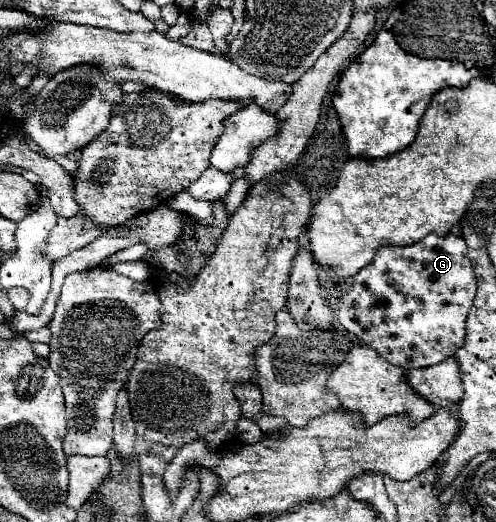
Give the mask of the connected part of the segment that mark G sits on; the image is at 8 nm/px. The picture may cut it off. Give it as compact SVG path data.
M430 233L428 237L424 237L422 241L410 245L410 247L380 247L374 261L350 279L334 281L334 279L330 279L330 273L320 273L320 287L322 287L322 291L326 293L326 299L332 305L336 331L350 335L364 345L374 347L378 351L378 355L384 357L386 361L390 361L392 365L398 365L398 367L404 367L404 369L420 369L420 367L430 367L430 365L436 365L444 359L452 357L462 347L462 341L466 339L466 317L468 317L468 311L470 311L470 305L472 305L474 293L476 293L476 277L474 277L474 269L468 261L468 249L466 249L466 243L464 243L462 237L456 237L456 235L440 237L440 235Z

